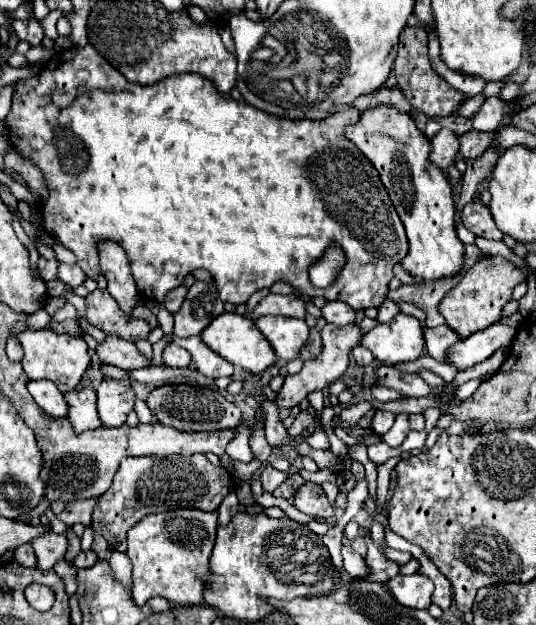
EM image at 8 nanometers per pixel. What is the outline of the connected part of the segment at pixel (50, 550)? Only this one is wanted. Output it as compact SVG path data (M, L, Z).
M48 532L44 536L38 536L32 540L34 552L36 552L36 568L40 570L52 570L56 562L64 560L64 554L68 550L68 538L64 534Z

